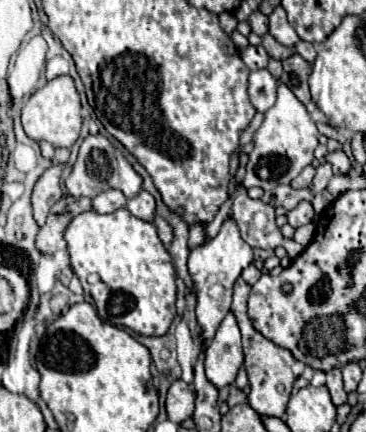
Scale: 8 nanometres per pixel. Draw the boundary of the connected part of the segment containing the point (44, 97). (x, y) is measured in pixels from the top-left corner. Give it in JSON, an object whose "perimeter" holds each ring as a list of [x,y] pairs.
{"perimeter":[[[59,76],[49,80],[41,90],[37,90],[23,106],[21,122],[25,134],[35,142],[47,140],[55,148],[71,148],[81,132],[81,102],[71,76]]]}

